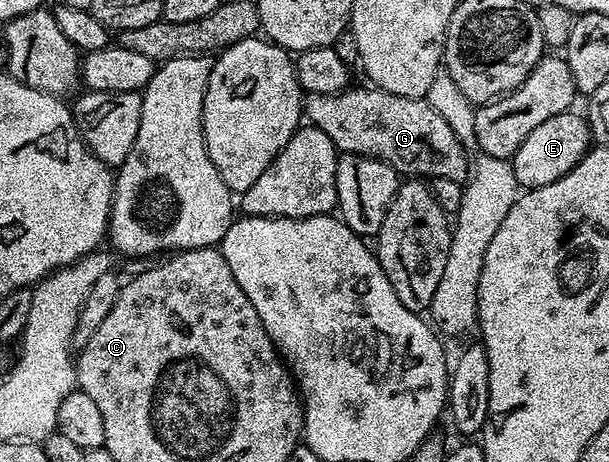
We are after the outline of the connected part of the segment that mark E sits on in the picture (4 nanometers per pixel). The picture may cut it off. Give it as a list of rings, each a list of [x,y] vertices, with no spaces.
[[[569,110],[562,114],[554,114],[542,122],[526,137],[526,142],[518,146],[518,150],[510,161],[514,174],[518,178],[521,189],[541,188],[567,172],[572,172],[574,166],[590,150],[593,143],[592,131],[588,129],[588,121],[576,110]]]

